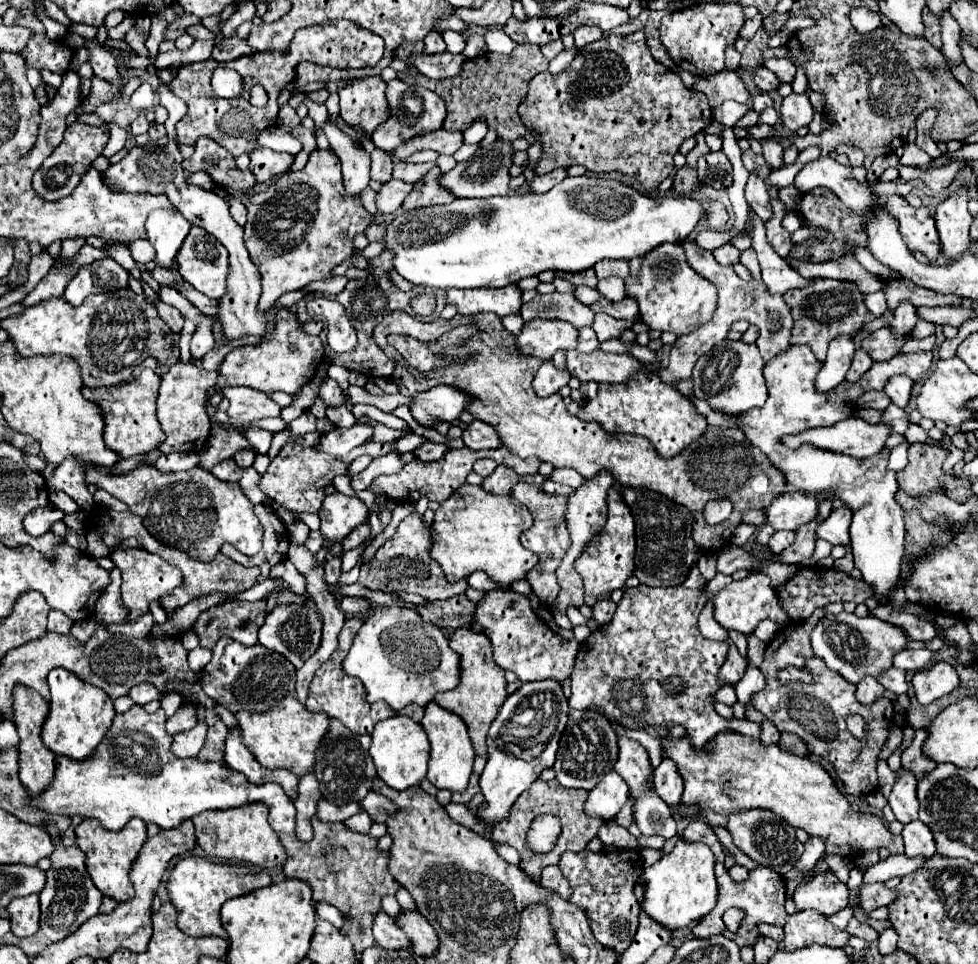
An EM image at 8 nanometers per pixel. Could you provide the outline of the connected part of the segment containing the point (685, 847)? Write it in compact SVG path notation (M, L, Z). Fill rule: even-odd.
M678 841L670 855L664 855L652 867L646 867L642 873L644 881L644 899L640 909L660 923L662 927L674 931L698 921L716 905L716 877L714 877L714 855L708 845Z

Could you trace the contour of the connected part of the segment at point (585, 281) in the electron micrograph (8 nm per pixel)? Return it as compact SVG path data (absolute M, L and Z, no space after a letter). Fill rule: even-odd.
M586 269L586 271L584 271L584 273L572 273L572 277L562 277L562 276L558 276L558 272L555 272L555 275L557 277L561 277L562 279L567 279L568 281L572 281L572 283L574 283L574 285L586 285L586 287L596 287L596 285L598 285L598 277L596 277L596 273L594 273L594 269Z

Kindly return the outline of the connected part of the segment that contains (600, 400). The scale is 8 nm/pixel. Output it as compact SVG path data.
M654 371L640 373L624 385L600 385L598 397L588 401L576 415L602 425L606 433L634 433L648 437L662 457L674 457L692 441L698 441L706 431L706 419L696 411L678 389L662 383Z

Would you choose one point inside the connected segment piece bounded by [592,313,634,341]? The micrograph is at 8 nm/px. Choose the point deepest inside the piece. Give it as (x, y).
(606, 328)

